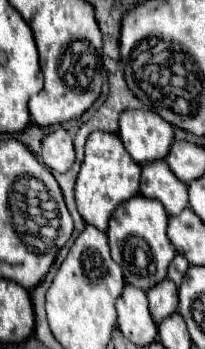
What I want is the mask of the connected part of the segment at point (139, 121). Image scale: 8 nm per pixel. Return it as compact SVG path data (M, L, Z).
M125 110L119 116L119 138L137 164L161 160L173 142L173 126L149 110Z

